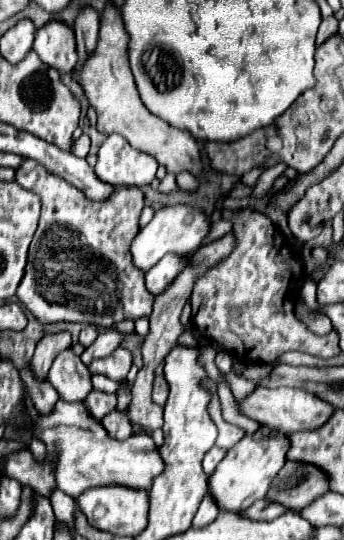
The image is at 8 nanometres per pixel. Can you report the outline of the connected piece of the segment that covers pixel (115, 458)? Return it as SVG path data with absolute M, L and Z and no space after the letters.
M59 400L51 416L41 416L37 420L33 432L45 442L47 454L55 458L57 488L71 498L79 498L81 492L89 488L109 484L151 492L153 480L165 468L151 436L131 436L119 442L107 436L101 422L91 418L81 402L67 404Z

